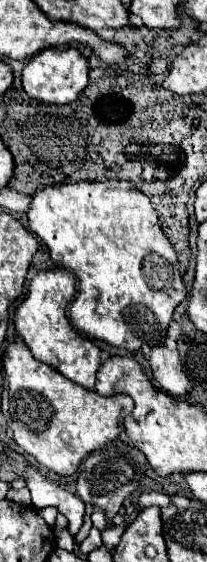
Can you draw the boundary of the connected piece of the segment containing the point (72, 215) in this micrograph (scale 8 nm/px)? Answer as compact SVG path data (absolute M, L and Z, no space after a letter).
M126 180L44 186L32 194L26 214L30 230L44 240L52 262L58 268L74 272L78 278L78 293L69 307L69 319L75 328L86 336L130 352L138 352L142 344L162 344L162 338L172 322L174 308L186 298L186 288L180 276L176 252L158 224L156 210L142 192Z

